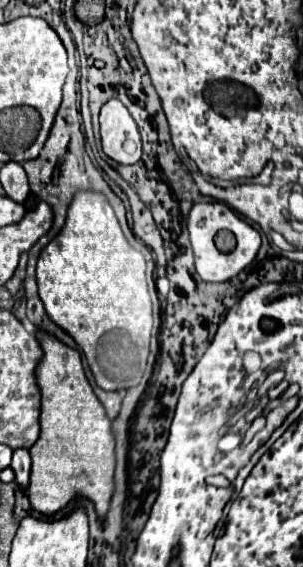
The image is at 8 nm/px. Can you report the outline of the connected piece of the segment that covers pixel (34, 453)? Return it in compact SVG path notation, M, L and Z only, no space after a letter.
M37 331L37 337L45 351L37 369L43 409L39 441L29 449L33 467L27 497L35 511L49 517L83 497L95 505L95 511L103 521L115 493L115 435L111 419L105 415L101 401L85 377L81 355L43 331Z

